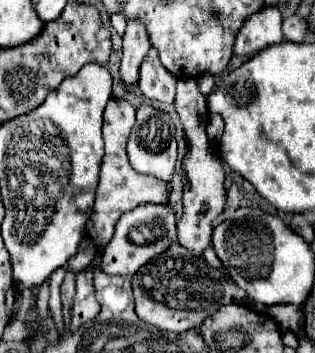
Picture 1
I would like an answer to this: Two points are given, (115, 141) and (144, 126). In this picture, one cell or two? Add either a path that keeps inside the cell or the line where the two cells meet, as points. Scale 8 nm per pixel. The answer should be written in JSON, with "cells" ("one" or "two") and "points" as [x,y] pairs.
{"cells":"two","points":[[136,109],[136,121],[126,144],[130,166],[138,174],[150,175],[152,178],[157,178],[160,182],[169,182]]}

